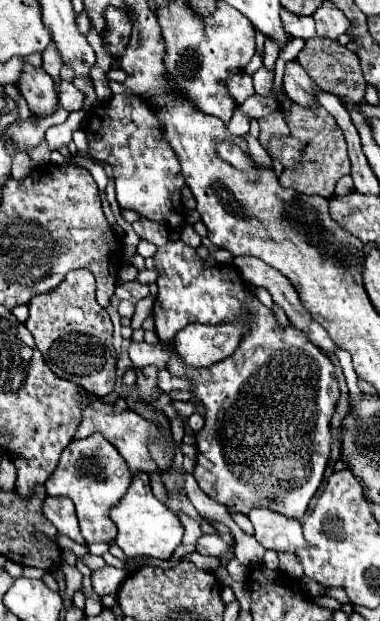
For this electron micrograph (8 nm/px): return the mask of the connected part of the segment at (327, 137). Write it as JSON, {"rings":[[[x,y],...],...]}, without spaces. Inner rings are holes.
{"rings":[[[292,103],[292,107],[284,111],[284,119],[286,125],[290,127],[290,135],[296,137],[302,143],[302,159],[306,159],[302,165],[292,165],[286,167],[284,173],[278,177],[278,183],[282,187],[290,187],[298,193],[306,193],[306,195],[322,195],[322,197],[332,197],[334,195],[334,185],[340,177],[350,173],[350,161],[348,161],[348,153],[346,153],[346,141],[342,131],[338,129],[338,123],[334,121],[334,117],[322,109],[320,105],[310,105],[310,107],[302,107]]]}

